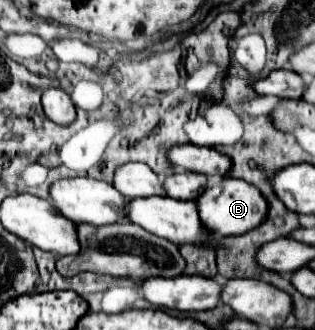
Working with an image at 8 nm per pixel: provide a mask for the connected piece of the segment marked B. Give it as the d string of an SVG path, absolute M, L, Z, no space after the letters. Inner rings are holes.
M225 177L217 185L205 187L203 193L195 199L195 205L205 231L217 233L217 235L247 233L253 227L257 227L267 215L267 203L261 197L261 193L253 185L245 183L243 179L233 179L233 177Z

